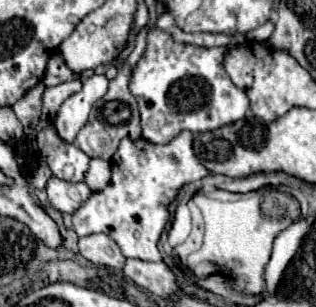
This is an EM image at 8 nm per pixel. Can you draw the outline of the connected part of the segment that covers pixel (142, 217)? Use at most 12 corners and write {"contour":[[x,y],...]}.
{"contour":[[192,133],[122,139],[110,183],[72,213],[124,257],[156,247],[178,189],[208,175]]}

